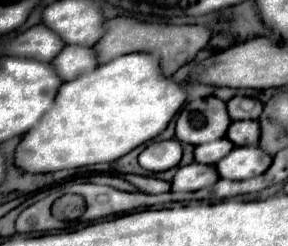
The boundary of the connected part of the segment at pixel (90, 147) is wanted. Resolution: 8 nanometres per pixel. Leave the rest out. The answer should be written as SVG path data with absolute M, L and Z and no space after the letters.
M134 52L114 58L92 74L60 86L54 106L18 144L16 166L26 172L56 172L114 162L164 132L186 96L186 86L164 76L154 54Z

